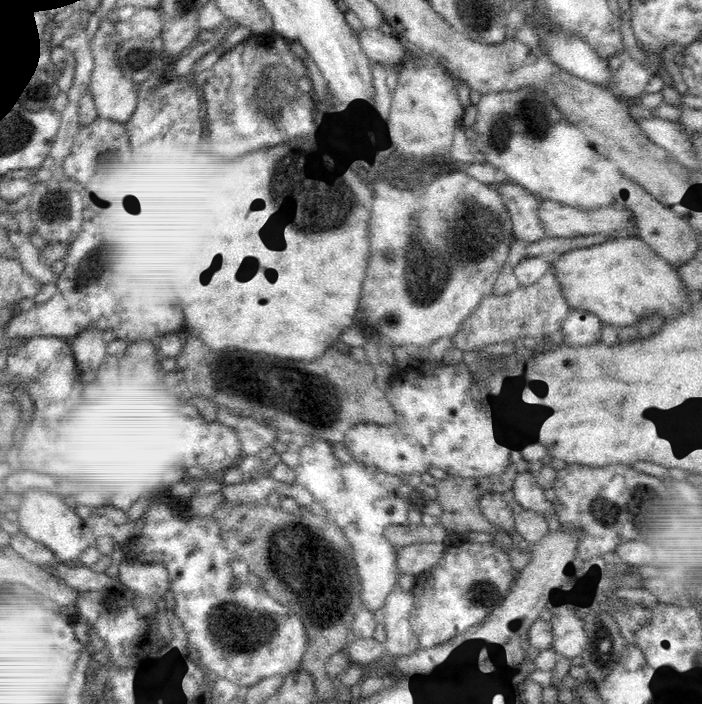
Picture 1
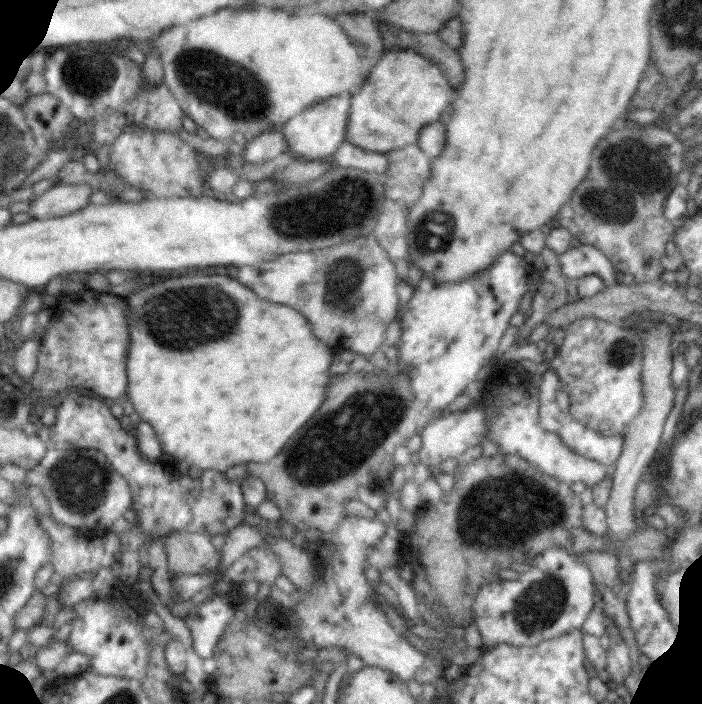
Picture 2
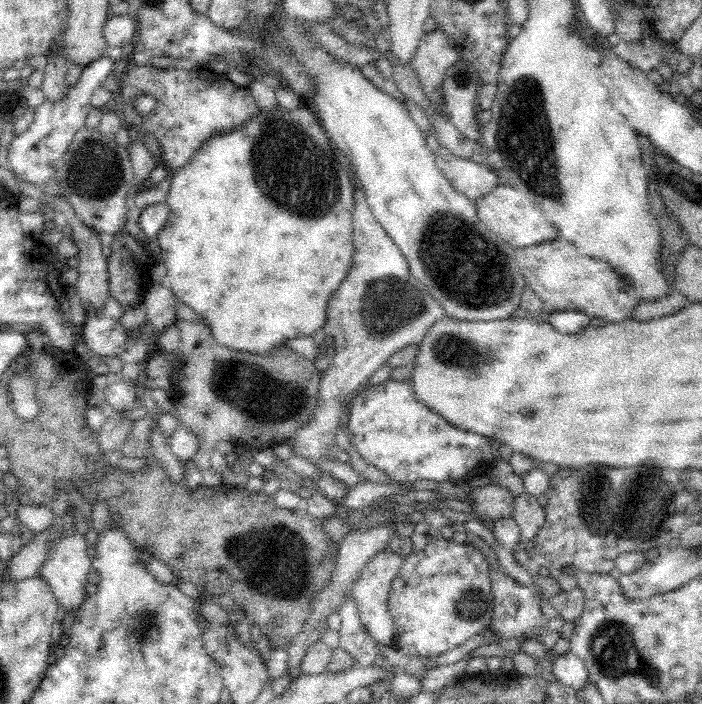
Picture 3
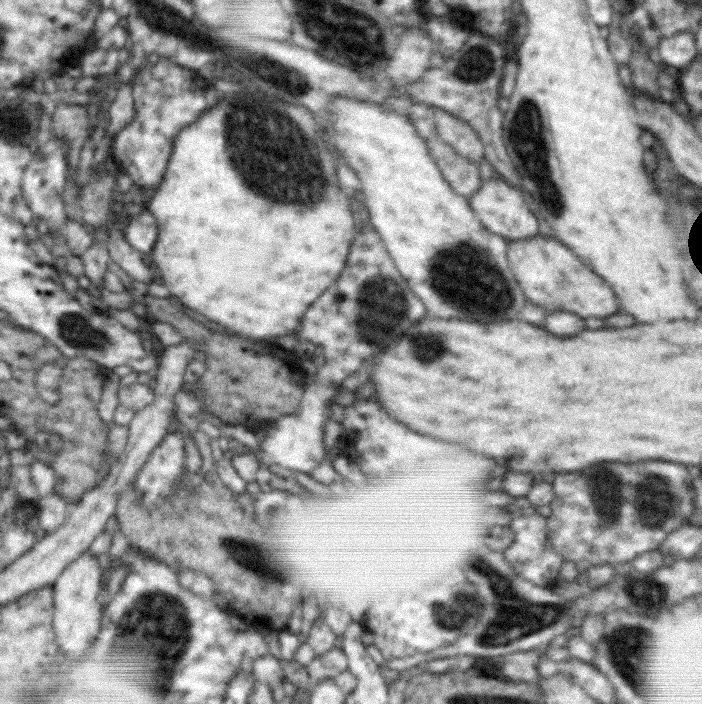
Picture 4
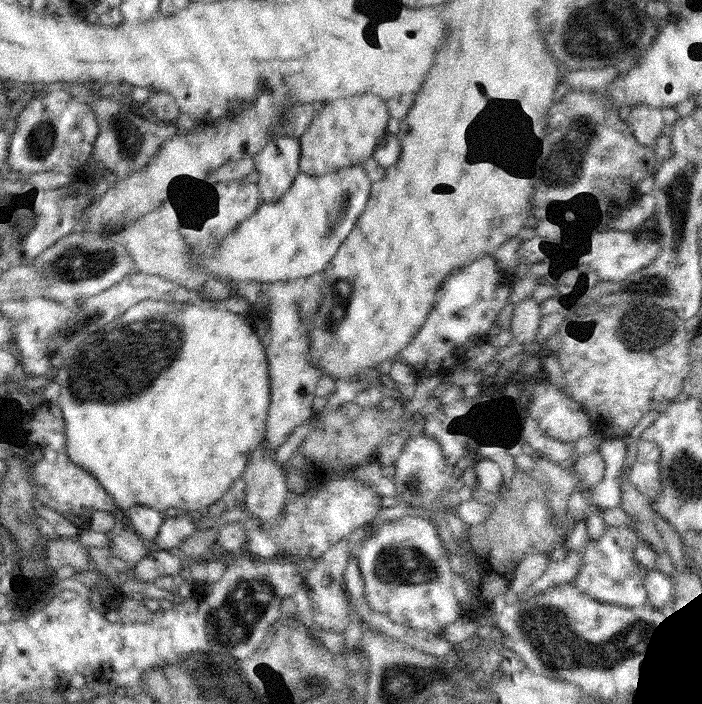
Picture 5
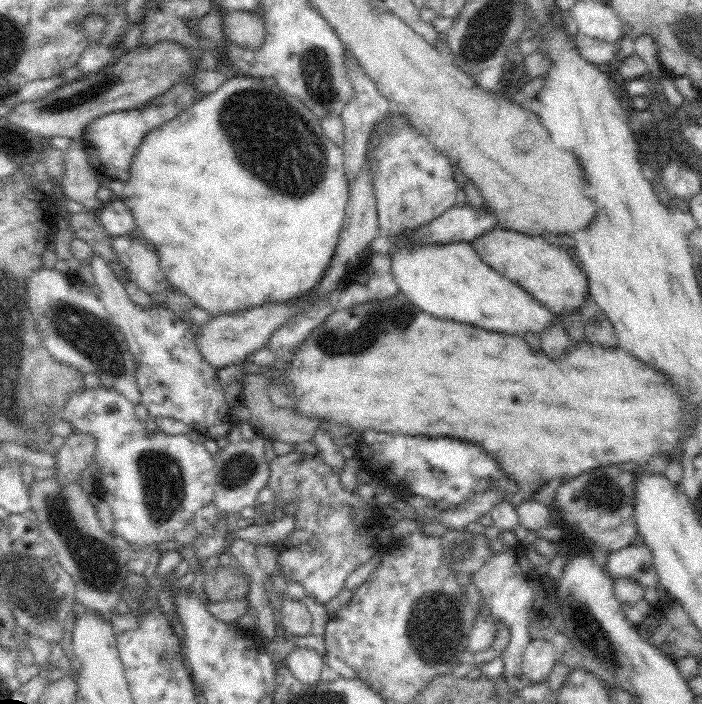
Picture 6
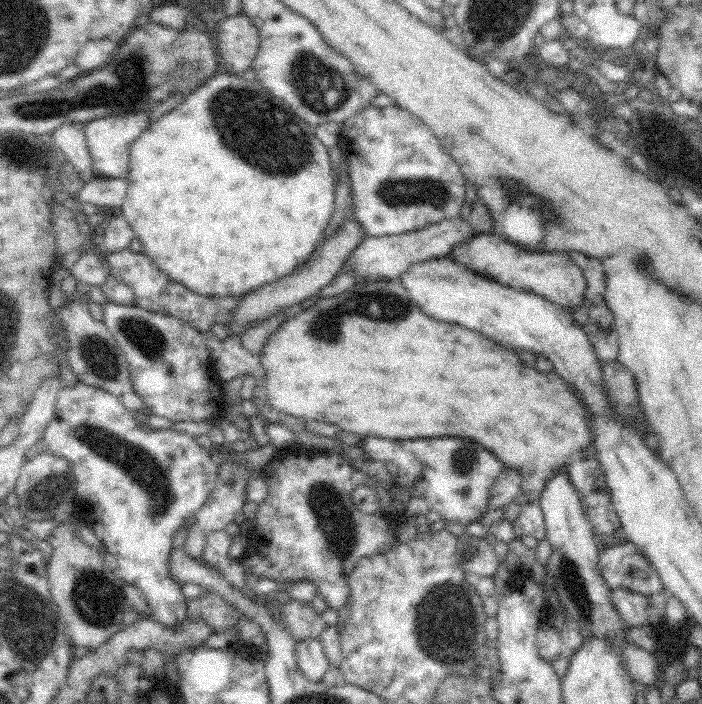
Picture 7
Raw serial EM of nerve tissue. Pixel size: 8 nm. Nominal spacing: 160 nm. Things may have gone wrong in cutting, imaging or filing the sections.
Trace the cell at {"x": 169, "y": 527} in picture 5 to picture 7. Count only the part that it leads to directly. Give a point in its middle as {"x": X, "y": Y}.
{"x": 154, "y": 292}

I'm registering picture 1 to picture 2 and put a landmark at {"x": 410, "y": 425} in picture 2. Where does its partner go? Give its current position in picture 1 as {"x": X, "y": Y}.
{"x": 314, "y": 437}

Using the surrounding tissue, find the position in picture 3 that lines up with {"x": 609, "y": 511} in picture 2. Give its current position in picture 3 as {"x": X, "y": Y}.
{"x": 341, "y": 668}

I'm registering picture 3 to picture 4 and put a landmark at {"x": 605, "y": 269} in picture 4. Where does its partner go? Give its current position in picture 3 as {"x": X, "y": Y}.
{"x": 607, "y": 267}

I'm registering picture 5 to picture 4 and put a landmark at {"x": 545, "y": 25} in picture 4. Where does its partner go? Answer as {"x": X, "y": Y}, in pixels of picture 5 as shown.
{"x": 132, "y": 72}

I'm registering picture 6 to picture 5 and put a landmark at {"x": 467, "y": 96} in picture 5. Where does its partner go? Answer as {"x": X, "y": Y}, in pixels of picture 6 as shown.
{"x": 645, "y": 390}

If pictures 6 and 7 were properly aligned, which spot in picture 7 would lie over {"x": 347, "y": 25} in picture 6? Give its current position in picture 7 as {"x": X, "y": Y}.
{"x": 342, "y": 21}

